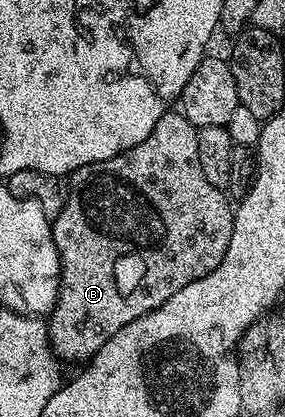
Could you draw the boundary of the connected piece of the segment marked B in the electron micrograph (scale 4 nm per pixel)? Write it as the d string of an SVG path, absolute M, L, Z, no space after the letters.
M171 111L152 127L152 135L144 139L144 143L136 143L128 151L116 155L107 161L85 165L69 174L68 192L64 207L53 218L54 242L58 248L58 254L62 260L62 275L58 282L58 301L48 314L48 328L50 330L50 348L54 351L54 356L59 362L79 361L85 363L120 331L120 327L128 327L132 319L140 319L140 315L148 315L148 311L158 309L180 287L188 287L188 283L199 281L208 271L212 271L224 259L224 251L228 251L228 243L232 239L232 227L234 226L234 209L228 200L227 194L221 189L217 189L212 183L208 183L208 175L200 167L200 147L198 146L198 126L189 121L180 111Z

